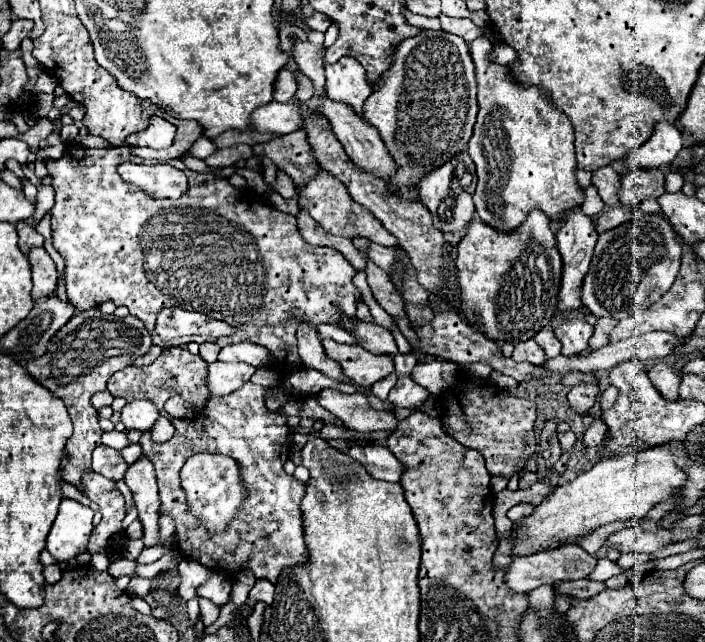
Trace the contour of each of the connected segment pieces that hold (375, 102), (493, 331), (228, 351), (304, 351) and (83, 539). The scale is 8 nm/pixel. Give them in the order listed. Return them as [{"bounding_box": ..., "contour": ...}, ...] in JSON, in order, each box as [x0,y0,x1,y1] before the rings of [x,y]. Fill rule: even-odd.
[{"bounding_box":[364,30,478,188],"contour":[[[424,30],[420,36],[400,42],[392,58],[392,68],[380,78],[380,88],[372,92],[364,104],[364,118],[378,128],[388,152],[396,160],[398,170],[392,178],[392,184],[404,188],[410,184],[418,184],[424,172],[430,172],[432,168],[436,168],[436,164],[444,164],[444,160],[450,160],[452,156],[456,156],[456,152],[466,150],[478,114],[476,76],[464,38],[448,32]]]},{"bounding_box":[454,212,562,344],"contour":[[[530,212],[528,220],[516,232],[512,232],[512,236],[504,236],[504,232],[496,232],[494,228],[488,228],[482,220],[474,218],[466,228],[466,236],[456,248],[454,264],[458,270],[462,312],[468,320],[474,320],[482,328],[486,338],[494,342],[518,344],[522,340],[534,338],[550,324],[558,304],[562,258],[556,248],[550,220],[542,212]]]},{"bounding_box":[220,344,268,368],"contour":[[[230,344],[224,346],[220,356],[220,362],[246,362],[254,368],[268,366],[268,352],[256,344]]]},{"bounding_box":[296,324,348,382],"contour":[[[300,324],[296,336],[298,336],[298,354],[306,368],[314,368],[332,378],[334,382],[348,382],[346,376],[342,374],[340,364],[336,364],[326,356],[316,328],[312,328],[310,324]]]},{"bounding_box":[46,498,94,562],"contour":[[[64,498],[48,534],[46,550],[58,562],[68,562],[70,558],[86,552],[94,528],[92,516],[94,510],[90,506],[82,506],[80,502]]]}]

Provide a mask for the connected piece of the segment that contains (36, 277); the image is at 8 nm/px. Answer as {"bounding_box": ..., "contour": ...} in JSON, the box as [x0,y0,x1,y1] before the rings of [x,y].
{"bounding_box":[28,248,56,300],"contour":[[[32,248],[28,252],[28,260],[32,266],[32,296],[34,300],[46,298],[56,288],[56,266],[44,248]]]}

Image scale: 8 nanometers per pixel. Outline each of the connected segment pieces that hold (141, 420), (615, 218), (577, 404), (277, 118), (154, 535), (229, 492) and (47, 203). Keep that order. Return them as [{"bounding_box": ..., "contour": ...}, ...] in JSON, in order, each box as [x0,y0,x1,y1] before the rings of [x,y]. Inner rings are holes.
[{"bounding_box":[122,400,158,432],"contour":[[[132,400],[122,408],[122,422],[126,430],[150,432],[158,416],[158,408],[150,400]]]},{"bounding_box":[596,204,630,234],"contour":[[[618,204],[618,206],[614,206],[614,208],[604,208],[604,212],[596,218],[596,232],[598,234],[602,234],[602,232],[606,232],[606,230],[610,230],[610,228],[616,228],[616,226],[620,226],[622,222],[628,222],[630,220],[630,208],[624,208],[622,204]]]},{"bounding_box":[568,384,600,416],"contour":[[[580,384],[568,392],[568,404],[576,414],[586,416],[590,412],[590,408],[594,406],[598,394],[600,394],[600,390],[596,384]]]},{"bounding_box":[252,102,304,134],"contour":[[[270,102],[252,114],[252,130],[258,132],[288,134],[300,130],[300,124],[304,124],[304,120],[300,114],[300,106],[296,106],[296,102]]]},{"bounding_box":[124,456,160,546],"contour":[[[142,456],[138,462],[134,462],[124,478],[126,486],[134,494],[134,504],[138,510],[138,518],[144,526],[144,544],[156,546],[160,542],[160,526],[158,526],[158,510],[160,510],[160,496],[156,486],[156,476],[152,462],[148,462],[146,456]]]},{"bounding_box":[182,454,246,532],"contour":[[[194,454],[182,468],[182,488],[186,492],[190,512],[196,514],[210,532],[222,532],[246,498],[246,490],[240,484],[238,464],[220,454]]]},{"bounding_box":[32,184,54,226],"contour":[[[40,184],[38,194],[36,194],[36,210],[34,210],[34,216],[32,216],[32,224],[38,226],[40,220],[52,210],[52,206],[54,206],[54,188]]]}]

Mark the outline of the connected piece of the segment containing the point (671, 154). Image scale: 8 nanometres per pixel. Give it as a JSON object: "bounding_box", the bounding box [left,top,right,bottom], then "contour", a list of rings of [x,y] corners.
{"bounding_box":[624,122,684,172],"contour":[[[660,122],[656,126],[652,138],[626,158],[624,172],[646,170],[646,168],[664,168],[676,158],[676,154],[682,146],[684,146],[682,132],[670,122]]]}

